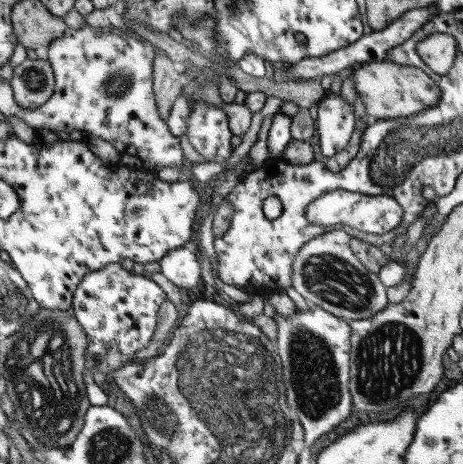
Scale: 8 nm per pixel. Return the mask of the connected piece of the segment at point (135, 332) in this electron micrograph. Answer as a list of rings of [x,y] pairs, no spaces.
[[[118,262],[86,273],[74,291],[71,308],[76,323],[82,327],[82,333],[86,335],[88,346],[85,352],[88,358],[96,366],[102,365],[103,355],[108,351],[108,343],[112,340],[124,358],[130,358],[137,351],[146,349],[153,339],[156,314],[164,300],[166,300],[164,292],[149,279],[146,273],[138,275],[126,271]]]

